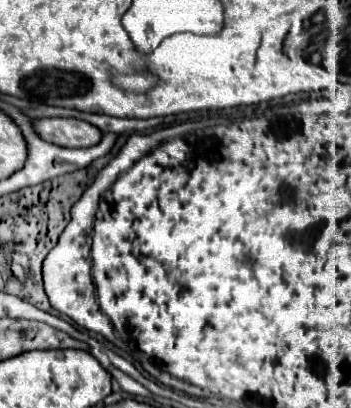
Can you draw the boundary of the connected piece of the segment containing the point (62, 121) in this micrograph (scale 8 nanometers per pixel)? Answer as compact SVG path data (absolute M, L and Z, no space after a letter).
M39 118L33 120L33 130L39 138L63 148L87 148L103 136L99 128L75 118Z

